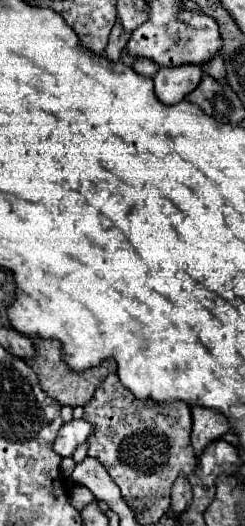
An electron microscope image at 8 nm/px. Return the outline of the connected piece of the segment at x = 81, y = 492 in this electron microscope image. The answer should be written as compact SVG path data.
M80 483L73 487L72 493L70 493L70 503L76 509L82 509L82 505L88 505L90 501L94 501L94 495L88 491L87 487L80 485Z

